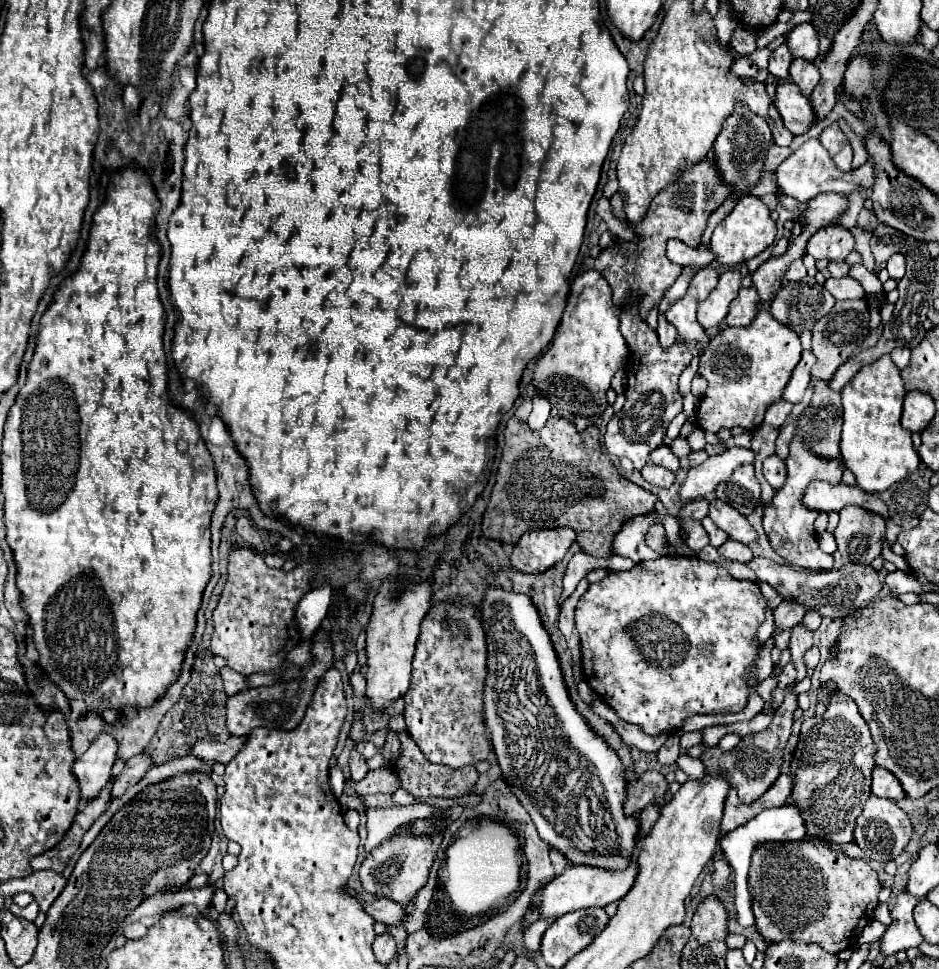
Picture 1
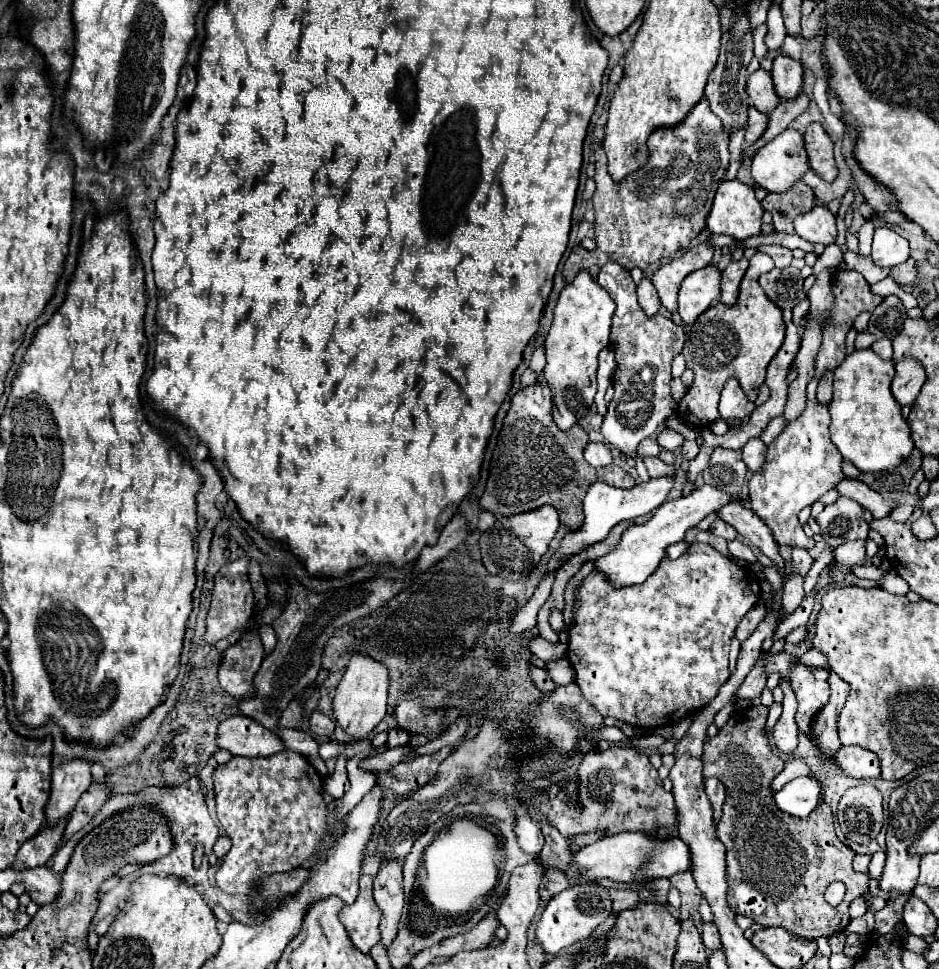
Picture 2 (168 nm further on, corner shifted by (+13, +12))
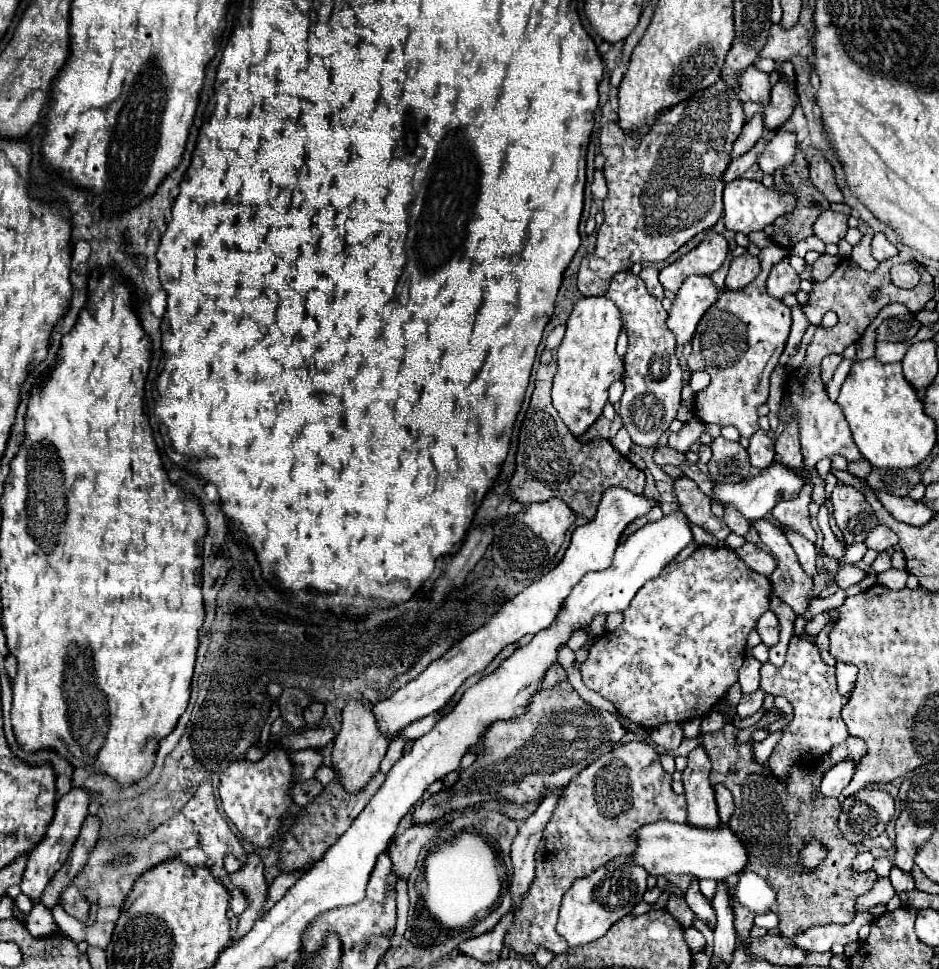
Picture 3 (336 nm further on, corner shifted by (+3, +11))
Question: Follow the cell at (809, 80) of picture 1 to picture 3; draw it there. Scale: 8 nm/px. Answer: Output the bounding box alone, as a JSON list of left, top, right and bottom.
[763,80,795,130]

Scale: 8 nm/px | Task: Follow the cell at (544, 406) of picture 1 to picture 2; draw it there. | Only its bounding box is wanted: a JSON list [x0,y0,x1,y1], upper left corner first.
[529,347,545,375]

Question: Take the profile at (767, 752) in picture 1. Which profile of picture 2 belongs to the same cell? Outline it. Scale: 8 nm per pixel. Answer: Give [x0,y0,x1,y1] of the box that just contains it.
[703,705,869,939]

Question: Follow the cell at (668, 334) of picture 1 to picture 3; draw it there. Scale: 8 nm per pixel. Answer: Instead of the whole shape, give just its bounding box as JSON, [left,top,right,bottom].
[639,266,663,300]

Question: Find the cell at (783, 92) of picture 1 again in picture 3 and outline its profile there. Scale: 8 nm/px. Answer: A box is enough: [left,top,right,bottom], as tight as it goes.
[737,66,771,104]

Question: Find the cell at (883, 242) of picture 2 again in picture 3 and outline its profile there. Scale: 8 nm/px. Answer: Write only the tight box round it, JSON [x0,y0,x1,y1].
[871,234,897,262]

